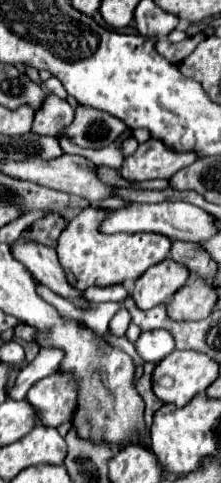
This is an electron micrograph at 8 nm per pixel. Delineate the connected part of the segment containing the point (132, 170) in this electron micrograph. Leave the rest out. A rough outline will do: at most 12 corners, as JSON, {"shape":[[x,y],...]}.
{"shape":[[159,140],[139,144],[119,174],[131,184],[169,180],[193,164],[193,152],[171,152]]}

